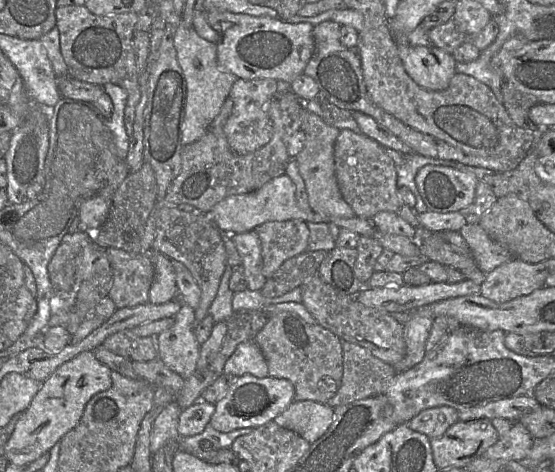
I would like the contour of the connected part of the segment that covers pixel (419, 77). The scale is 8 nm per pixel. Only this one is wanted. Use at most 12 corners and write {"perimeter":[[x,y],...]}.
{"perimeter":[[398,42],[407,74],[432,91],[457,73],[452,53]]}

